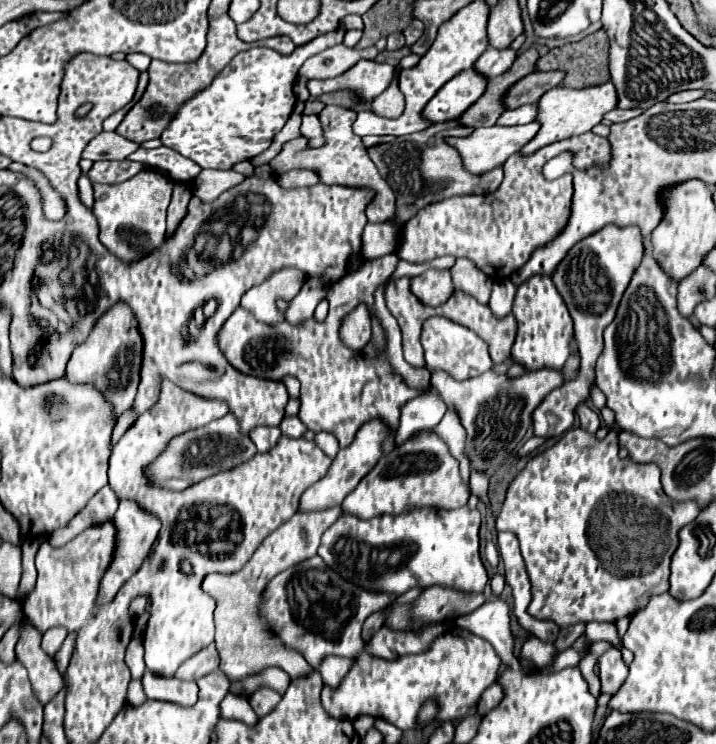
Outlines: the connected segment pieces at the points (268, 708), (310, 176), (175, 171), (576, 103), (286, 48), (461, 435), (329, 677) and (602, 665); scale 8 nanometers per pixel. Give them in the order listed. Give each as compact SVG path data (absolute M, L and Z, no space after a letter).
M258 688L250 698L248 698L252 710L258 714L258 718L266 716L268 712L272 712L276 708L276 704L280 702L280 694L274 692L272 688Z
M293 169L278 176L278 183L283 188L310 187L319 181L319 176L309 169Z
M166 146L154 149L138 148L138 150L146 150L146 152L134 152L127 159L138 161L144 164L145 168L160 168L162 172L166 172L176 182L188 182L188 184L192 184L198 172L202 170L192 160L184 158L181 154Z
M606 82L606 84L600 84L600 86L588 86L588 88L556 86L540 98L540 102L538 102L540 112L538 112L538 118L536 118L540 122L540 130L520 152L522 154L532 154L532 152L536 152L542 146L548 146L552 142L590 132L596 124L602 122L606 112L616 108L616 104L618 104L618 96L616 96L616 88L614 88L612 82Z
M274 36L274 38L266 38L266 40L260 40L256 42L260 46L268 46L280 54L290 54L294 50L294 42L288 38L288 36Z
M448 408L444 418L440 420L440 424L432 430L436 432L450 448L452 456L460 462L460 474L462 478L468 482L468 476L470 476L470 464L468 464L468 458L466 458L466 452L464 452L464 442L466 442L466 430L460 422L460 416L454 408Z
M326 656L326 660L322 660L318 672L322 676L322 682L330 688L338 688L340 682L344 680L344 676L350 672L354 664L354 658L344 658L344 656Z
M608 650L598 660L598 676L602 682L604 694L616 694L628 676L628 666L624 664L620 650Z

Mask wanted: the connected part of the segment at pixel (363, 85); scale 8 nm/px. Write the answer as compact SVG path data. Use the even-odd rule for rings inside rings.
M360 60L356 66L348 68L342 76L336 76L332 80L310 80L306 88L314 98L324 92L350 88L358 92L364 100L372 100L392 84L394 74L396 74L396 68L390 64Z

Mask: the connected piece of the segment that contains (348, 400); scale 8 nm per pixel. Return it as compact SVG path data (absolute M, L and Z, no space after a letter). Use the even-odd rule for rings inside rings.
M388 254L388 256L382 256L378 260L368 260L364 262L358 272L352 272L352 274L346 274L344 280L340 280L338 284L334 284L327 293L327 300L329 302L328 315L324 322L316 322L314 318L302 322L300 326L294 326L290 322L278 322L276 326L270 326L270 324L264 324L264 322L258 322L248 310L244 308L238 308L224 324L218 340L220 340L220 346L224 350L224 356L228 358L228 362L238 368L240 372L244 374L250 374L250 376L260 376L260 378L268 378L268 380L282 380L284 376L296 376L300 380L300 420L308 426L308 430L312 432L332 432L338 442L340 442L340 448L346 448L352 444L358 428L374 418L380 418L390 434L386 436L386 440L382 442L382 452L388 454L394 450L394 438L396 438L396 430L398 430L398 424L400 424L400 408L410 402L412 398L420 396L422 392L428 392L430 386L422 388L422 390L414 390L414 388L408 388L404 384L404 380L394 374L394 370L390 368L390 362L384 354L386 350L386 340L384 340L384 330L378 322L378 318L374 316L374 292L378 286L382 286L386 280L390 280L390 276L394 274L396 270L396 264L398 264L398 256L396 254ZM358 304L366 304L368 306L368 312L370 312L370 318L372 318L372 338L370 342L378 348L378 354L376 356L366 356L364 352L360 350L352 350L348 348L342 338L340 338L340 326L342 326L342 320L346 314L350 314Z

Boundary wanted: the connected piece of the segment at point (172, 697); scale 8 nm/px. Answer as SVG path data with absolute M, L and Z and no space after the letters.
M146 670L142 676L142 688L144 688L144 694L148 700L172 702L172 704L178 704L184 708L194 706L198 700L196 682L184 682L184 680L156 676L150 670Z

